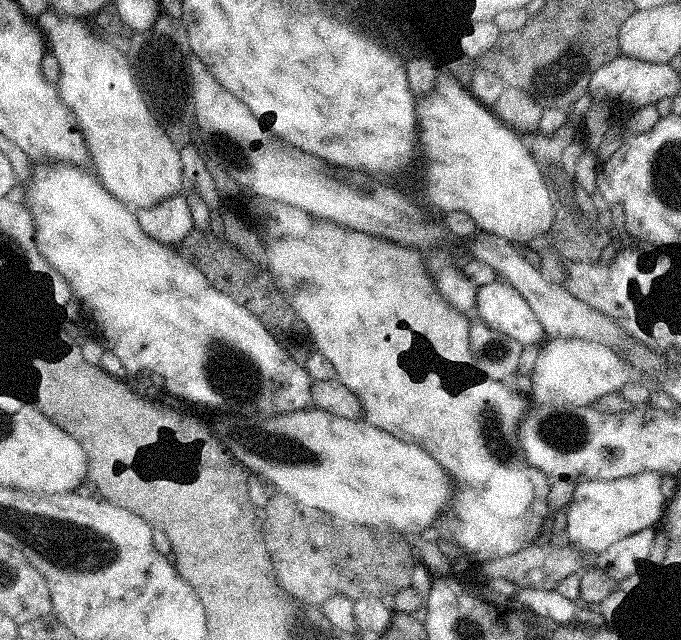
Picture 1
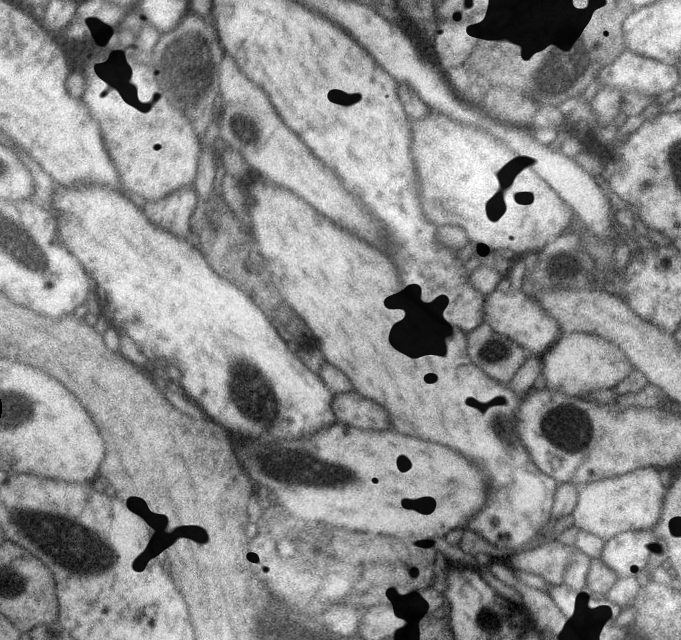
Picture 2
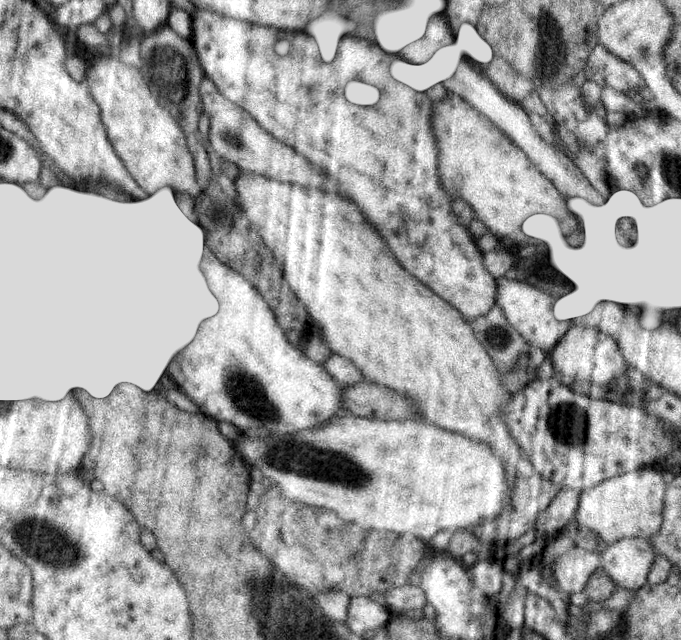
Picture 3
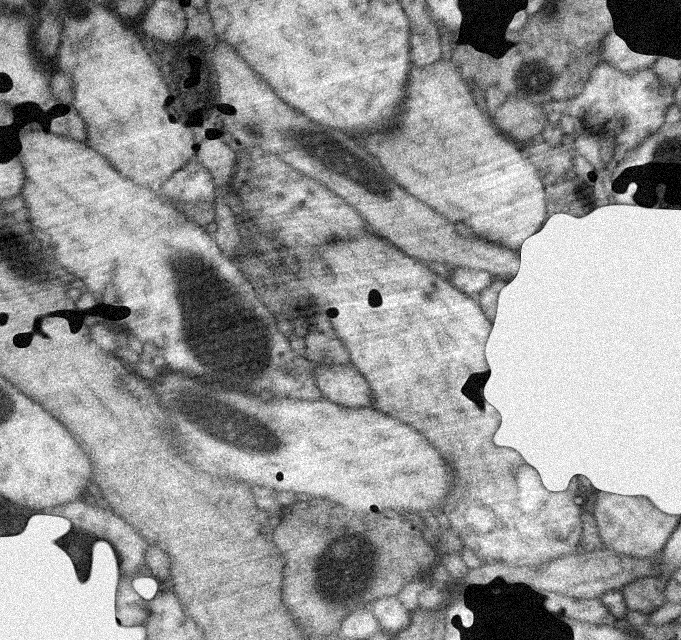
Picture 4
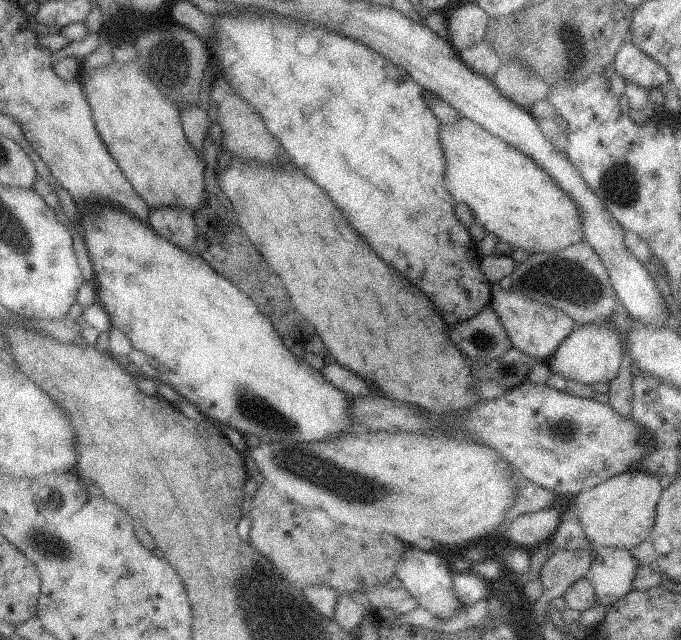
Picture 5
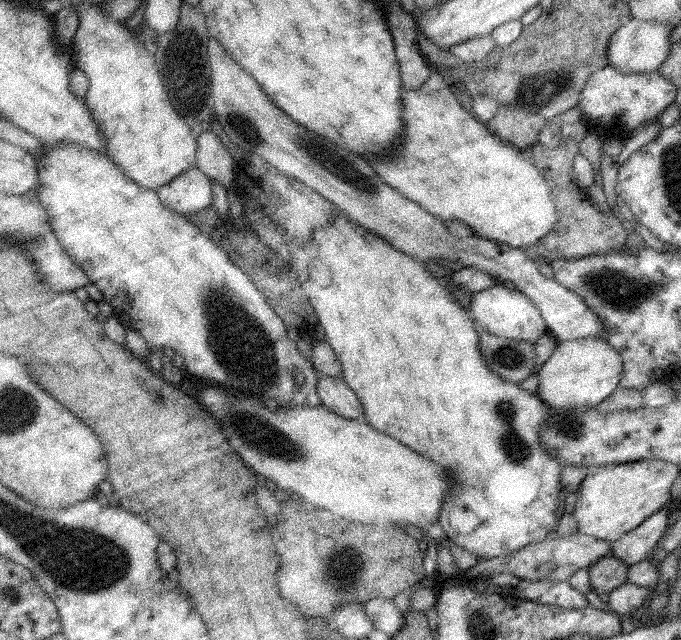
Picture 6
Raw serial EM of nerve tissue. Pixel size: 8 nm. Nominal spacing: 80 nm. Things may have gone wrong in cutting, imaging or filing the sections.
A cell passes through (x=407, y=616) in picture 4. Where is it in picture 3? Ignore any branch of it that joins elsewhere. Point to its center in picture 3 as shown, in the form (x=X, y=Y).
(x=364, y=614)

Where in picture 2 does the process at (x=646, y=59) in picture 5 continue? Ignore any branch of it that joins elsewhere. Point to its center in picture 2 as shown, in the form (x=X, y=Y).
(x=631, y=71)

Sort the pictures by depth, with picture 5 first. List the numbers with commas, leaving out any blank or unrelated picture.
5, 3, 2, 1, 6, 4

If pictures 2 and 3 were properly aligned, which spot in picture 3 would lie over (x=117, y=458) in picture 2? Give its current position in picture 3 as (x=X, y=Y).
(x=107, y=451)

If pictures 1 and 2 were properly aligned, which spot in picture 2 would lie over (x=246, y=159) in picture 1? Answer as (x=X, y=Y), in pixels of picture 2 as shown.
(x=261, y=138)

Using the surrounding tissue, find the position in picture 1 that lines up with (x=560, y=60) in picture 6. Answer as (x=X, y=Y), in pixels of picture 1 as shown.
(x=566, y=53)

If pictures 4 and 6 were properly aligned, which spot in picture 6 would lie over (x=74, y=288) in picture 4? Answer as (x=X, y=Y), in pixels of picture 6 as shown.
(x=85, y=286)

